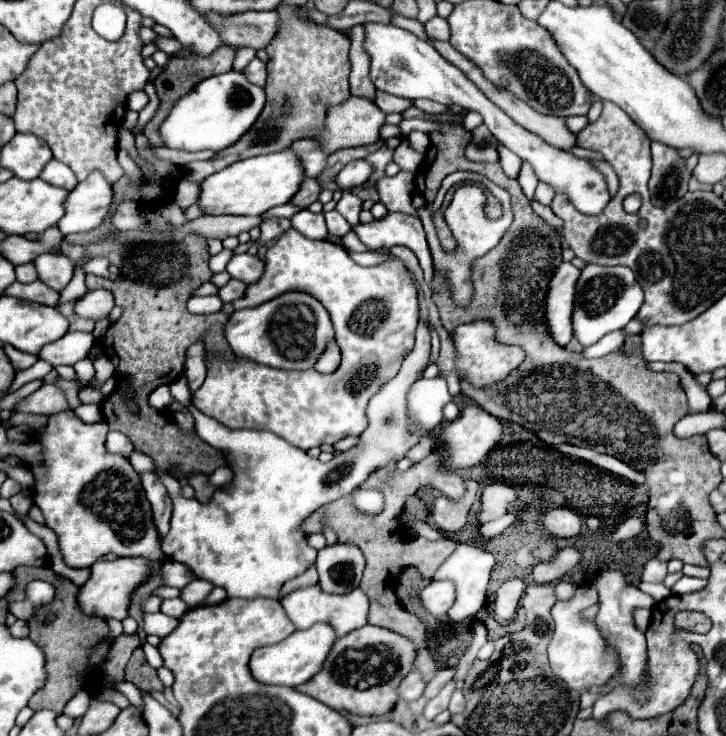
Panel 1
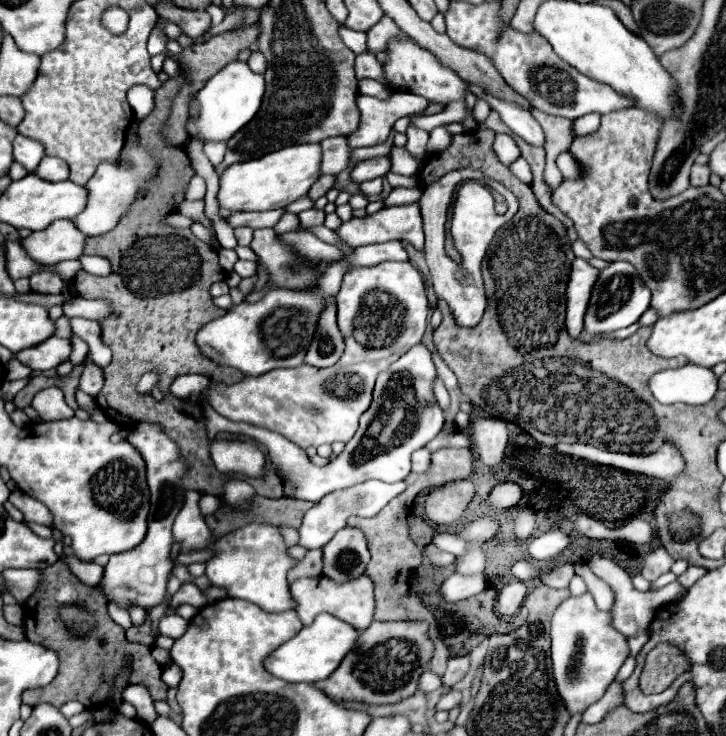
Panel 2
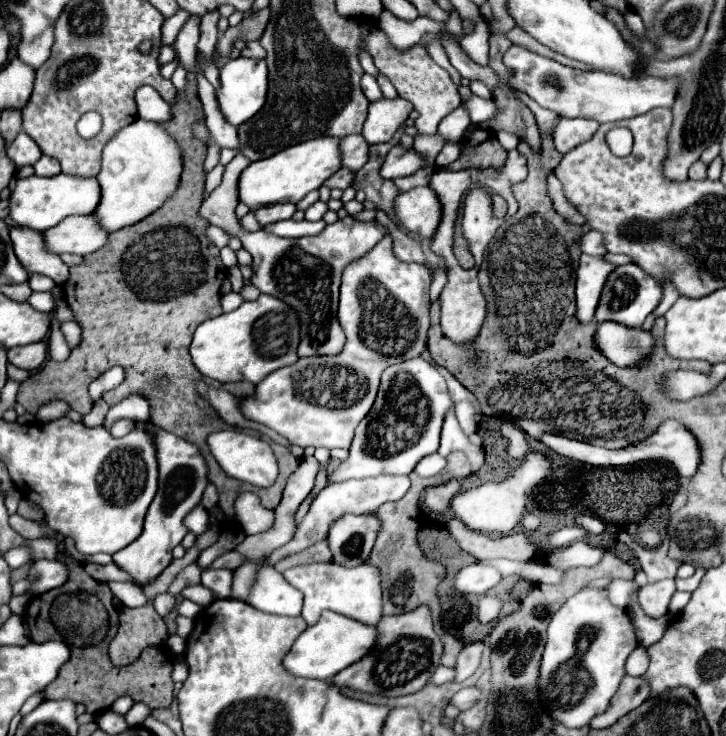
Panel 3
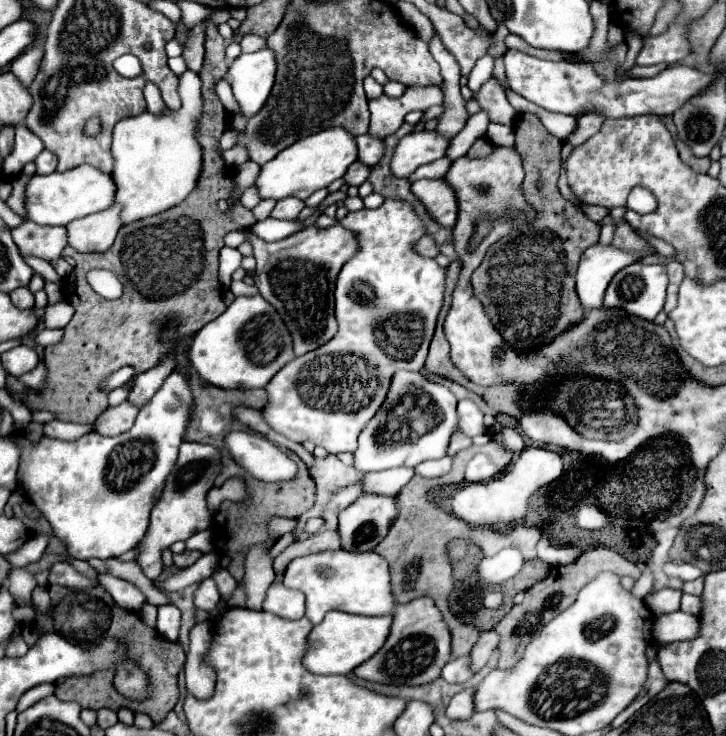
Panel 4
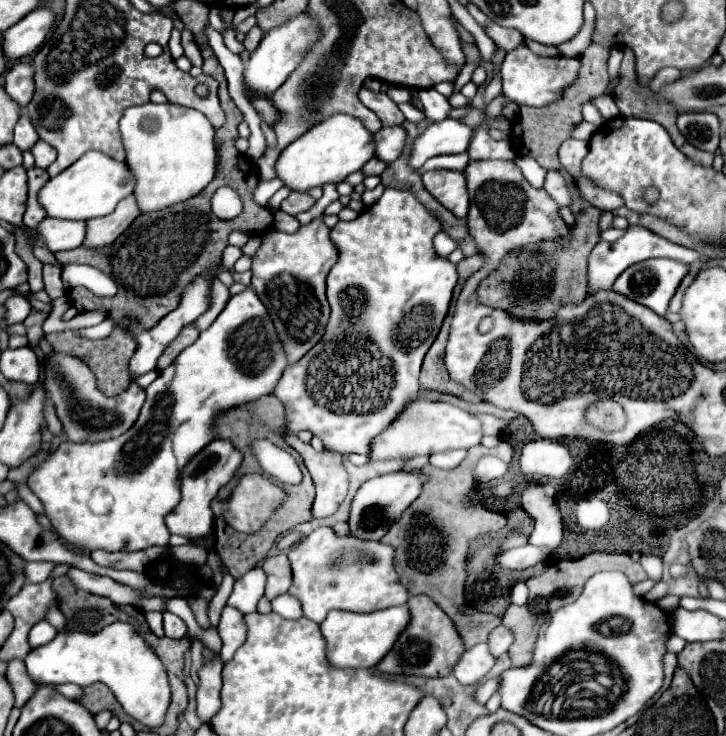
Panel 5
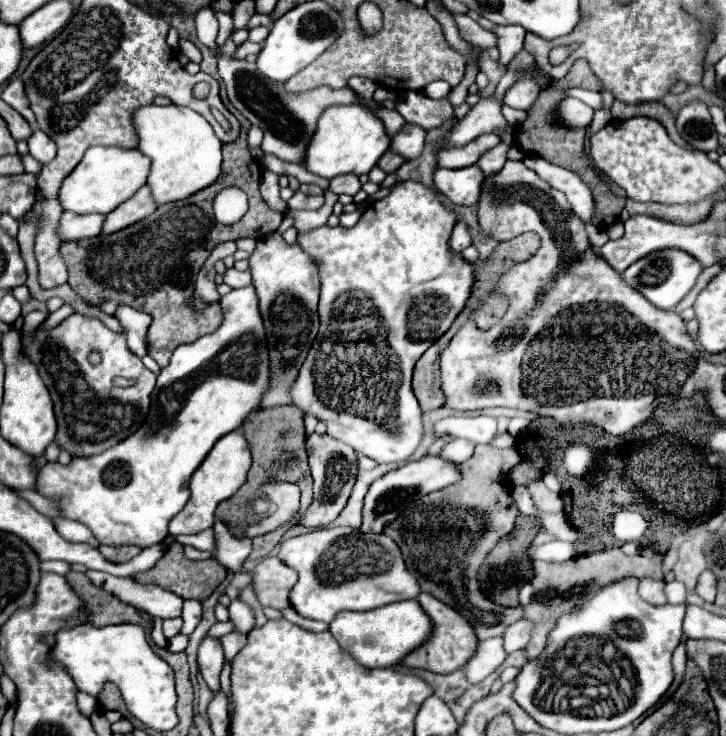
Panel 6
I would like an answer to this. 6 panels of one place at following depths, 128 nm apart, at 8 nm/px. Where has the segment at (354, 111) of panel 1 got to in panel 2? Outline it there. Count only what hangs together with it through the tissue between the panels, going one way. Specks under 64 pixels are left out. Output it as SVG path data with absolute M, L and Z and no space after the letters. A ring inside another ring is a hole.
M394 90L388 100L378 100L372 96L358 96L360 108L360 128L348 136L352 148L376 146L386 142L394 122L402 116L412 116L422 112L428 100L412 92Z

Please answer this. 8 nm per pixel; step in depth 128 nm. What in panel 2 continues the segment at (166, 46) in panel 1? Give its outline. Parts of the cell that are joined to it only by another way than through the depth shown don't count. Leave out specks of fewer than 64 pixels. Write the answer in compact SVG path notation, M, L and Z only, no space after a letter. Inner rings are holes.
M236 12L236 14L228 14L228 16L224 18L224 22L222 22L222 24L218 24L218 26L212 26L209 29L209 32L206 32L202 36L193 39L193 43L194 44L204 43L208 41L212 36L215 36L216 34L234 30L236 26L240 26L240 24L242 24L242 18L244 18L244 16L242 16L240 12Z

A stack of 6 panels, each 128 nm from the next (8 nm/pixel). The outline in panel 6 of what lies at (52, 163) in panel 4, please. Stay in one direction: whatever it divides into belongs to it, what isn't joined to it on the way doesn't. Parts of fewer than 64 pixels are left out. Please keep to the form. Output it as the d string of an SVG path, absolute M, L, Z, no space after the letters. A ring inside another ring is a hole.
M34 130L32 136L28 138L28 150L32 156L36 156L36 160L40 160L42 164L54 160L56 156L56 144L42 132L42 130Z

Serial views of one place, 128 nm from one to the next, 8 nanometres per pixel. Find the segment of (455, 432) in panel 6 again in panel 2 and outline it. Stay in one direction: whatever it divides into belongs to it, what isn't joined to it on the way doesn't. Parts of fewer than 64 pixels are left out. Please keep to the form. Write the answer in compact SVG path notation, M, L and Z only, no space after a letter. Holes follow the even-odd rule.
M424 344L414 346L400 360L396 360L392 366L380 372L374 388L374 400L370 408L362 414L358 432L346 444L346 450L340 456L334 456L322 468L310 464L306 452L294 442L290 442L288 438L260 426L252 426L246 422L232 422L220 416L212 406L204 404L208 436L216 436L218 432L228 432L228 434L240 434L264 444L268 448L268 458L278 468L282 480L296 484L294 498L300 498L300 500L316 502L330 492L344 490L348 486L354 486L372 478L382 482L400 482L410 474L412 452L424 448L430 440L434 440L444 426L444 412L436 404L436 398L432 392L432 384L436 376L438 374L436 374L434 362L430 358L430 352L424 348ZM400 390L406 390L406 398L402 396Z

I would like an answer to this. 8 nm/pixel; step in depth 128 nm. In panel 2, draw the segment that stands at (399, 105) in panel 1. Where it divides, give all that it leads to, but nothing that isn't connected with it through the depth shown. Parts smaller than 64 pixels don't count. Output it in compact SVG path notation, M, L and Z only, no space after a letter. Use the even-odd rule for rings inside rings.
M362 78L358 90L360 90L360 94L364 94L364 96L376 96L376 98L382 98L382 100L390 96L390 94L384 90L384 86L382 86L380 82L370 80L370 78Z

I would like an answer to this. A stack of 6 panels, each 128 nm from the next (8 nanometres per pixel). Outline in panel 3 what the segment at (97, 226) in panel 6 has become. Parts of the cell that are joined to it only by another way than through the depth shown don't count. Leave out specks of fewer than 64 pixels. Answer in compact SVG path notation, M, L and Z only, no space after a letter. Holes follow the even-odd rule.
M14 226L10 230L14 252L30 274L44 274L52 278L58 286L68 280L68 266L60 260L58 254L48 252L44 244L44 234L26 226Z

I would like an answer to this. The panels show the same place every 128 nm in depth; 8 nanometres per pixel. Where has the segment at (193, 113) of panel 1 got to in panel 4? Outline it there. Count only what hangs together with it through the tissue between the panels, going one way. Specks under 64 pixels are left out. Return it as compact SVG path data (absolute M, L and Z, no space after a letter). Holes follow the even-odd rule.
M268 44L258 52L240 54L230 64L226 76L242 108L242 116L250 118L270 96L276 76L276 54Z

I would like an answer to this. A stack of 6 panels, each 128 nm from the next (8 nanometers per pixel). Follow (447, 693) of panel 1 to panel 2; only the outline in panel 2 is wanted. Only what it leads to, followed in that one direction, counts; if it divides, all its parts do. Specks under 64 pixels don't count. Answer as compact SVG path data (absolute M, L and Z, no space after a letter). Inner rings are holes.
M450 690L446 696L442 696L436 710L452 710L452 708L460 706L460 700L462 700L462 694L458 690Z

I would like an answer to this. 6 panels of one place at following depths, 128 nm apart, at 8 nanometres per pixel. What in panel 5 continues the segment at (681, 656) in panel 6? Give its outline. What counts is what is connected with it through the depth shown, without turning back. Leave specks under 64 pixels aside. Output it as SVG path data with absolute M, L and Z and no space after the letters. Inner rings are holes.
M668 652L666 656L664 656L664 668L666 668L666 680L664 680L664 686L662 686L662 690L660 690L660 694L670 686L670 682L672 682L672 676L674 676L674 670L676 670L676 666L678 666L678 658L676 658L676 654L672 654L672 652Z

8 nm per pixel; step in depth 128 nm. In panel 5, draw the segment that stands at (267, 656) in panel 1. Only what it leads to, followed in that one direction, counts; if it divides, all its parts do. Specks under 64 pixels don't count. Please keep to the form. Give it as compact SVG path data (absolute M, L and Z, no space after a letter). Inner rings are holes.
M392 606L376 610L372 614L354 614L344 610L332 610L320 624L320 630L328 642L328 660L338 668L374 668L396 644L400 634L410 624L408 606Z

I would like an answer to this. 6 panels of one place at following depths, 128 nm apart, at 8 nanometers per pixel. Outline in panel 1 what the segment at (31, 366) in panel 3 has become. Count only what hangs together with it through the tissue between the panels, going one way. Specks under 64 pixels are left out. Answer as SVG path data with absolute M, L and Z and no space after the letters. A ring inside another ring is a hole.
M68 332L62 338L58 338L56 342L46 344L38 352L38 358L52 364L54 368L62 366L62 364L72 366L78 360L86 358L92 346L94 346L92 334L88 334L88 332Z

